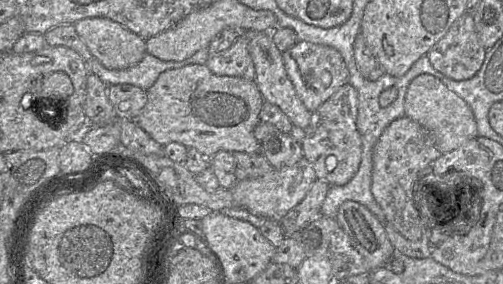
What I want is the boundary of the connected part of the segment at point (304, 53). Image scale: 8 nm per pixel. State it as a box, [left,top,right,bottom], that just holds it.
[283,41,349,112]

